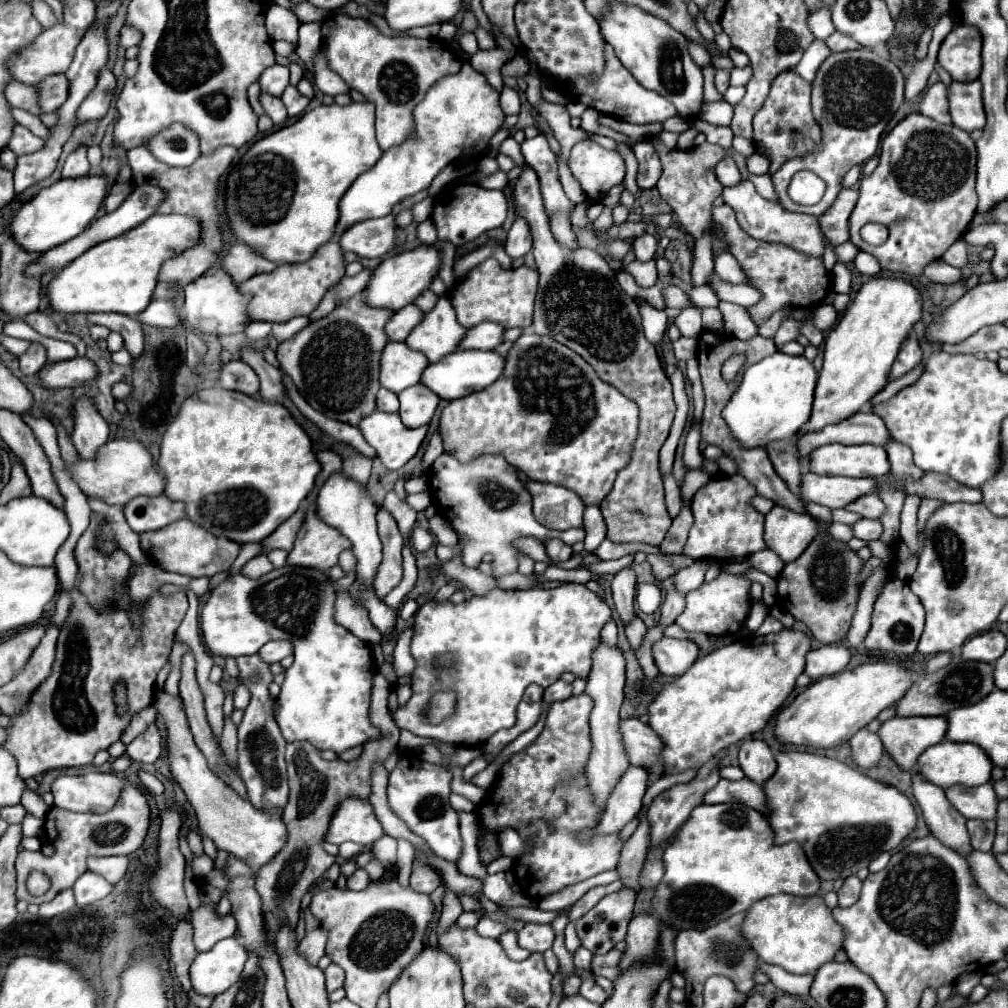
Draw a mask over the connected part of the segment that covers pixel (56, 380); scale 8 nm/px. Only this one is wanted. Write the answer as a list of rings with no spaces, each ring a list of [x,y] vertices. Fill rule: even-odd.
[[[74,357],[70,361],[60,361],[50,367],[38,371],[38,379],[48,389],[62,389],[62,387],[80,387],[86,381],[96,379],[98,367],[86,357]]]

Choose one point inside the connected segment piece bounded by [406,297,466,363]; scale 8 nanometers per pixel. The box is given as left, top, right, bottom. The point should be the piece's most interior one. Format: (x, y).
(439, 334)

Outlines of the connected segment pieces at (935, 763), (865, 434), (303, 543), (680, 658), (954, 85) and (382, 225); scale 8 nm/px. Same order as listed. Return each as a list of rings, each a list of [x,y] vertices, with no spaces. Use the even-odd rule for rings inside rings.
[[[942,741],[938,745],[932,745],[926,749],[926,753],[920,755],[920,761],[916,763],[916,771],[928,779],[930,783],[946,789],[950,785],[966,785],[966,787],[976,787],[982,783],[988,783],[992,779],[992,761],[988,761],[986,753],[978,749],[978,745],[972,743],[954,743],[954,741]]]
[[[858,411],[852,417],[848,417],[840,423],[834,423],[834,425],[826,425],[820,431],[800,433],[796,439],[796,451],[798,451],[798,459],[804,463],[804,461],[808,461],[810,453],[816,447],[822,447],[828,443],[886,445],[888,439],[890,439],[890,433],[884,427],[884,421],[880,421],[880,417],[876,417],[876,413]]]
[[[316,505],[306,509],[304,525],[296,533],[292,551],[288,553],[290,565],[330,569],[338,563],[338,555],[350,549],[350,541],[338,531],[316,517]]]
[[[662,637],[652,645],[652,655],[660,673],[678,677],[698,659],[698,647],[688,639]]]
[[[978,79],[970,83],[952,81],[948,85],[948,105],[956,127],[968,133],[974,129],[984,129],[986,113],[982,105],[982,83]]]
[[[394,215],[354,223],[340,233],[338,243],[358,257],[382,257],[394,249]]]

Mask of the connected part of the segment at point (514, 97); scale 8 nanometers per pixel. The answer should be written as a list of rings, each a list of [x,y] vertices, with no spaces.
[[[502,87],[502,91],[500,91],[500,105],[502,105],[502,111],[506,115],[518,115],[518,111],[520,111],[520,97],[518,97],[516,89]]]

